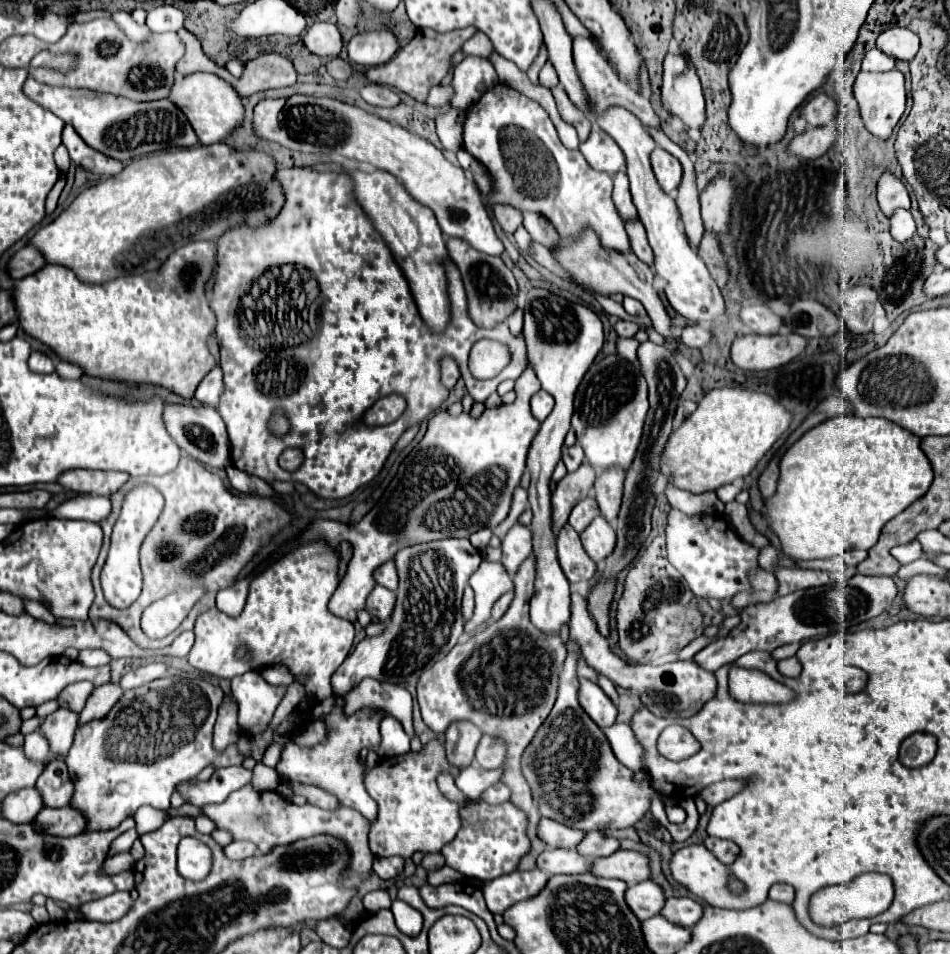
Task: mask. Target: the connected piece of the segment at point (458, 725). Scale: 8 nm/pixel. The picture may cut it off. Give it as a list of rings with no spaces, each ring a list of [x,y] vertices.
[[[453,722],[445,734],[445,752],[451,766],[463,770],[473,762],[481,732],[471,722]]]

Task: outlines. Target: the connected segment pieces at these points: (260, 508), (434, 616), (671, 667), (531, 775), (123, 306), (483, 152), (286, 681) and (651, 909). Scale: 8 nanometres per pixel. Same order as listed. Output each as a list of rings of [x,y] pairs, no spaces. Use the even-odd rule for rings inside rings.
[[[183,456],[181,462],[177,464],[177,468],[173,472],[169,472],[167,476],[143,476],[143,478],[129,478],[119,492],[115,492],[111,496],[111,504],[113,510],[109,514],[107,520],[101,522],[101,528],[105,532],[105,540],[103,540],[103,548],[99,554],[99,560],[93,568],[93,588],[95,588],[95,602],[89,610],[89,618],[99,618],[99,620],[109,620],[109,622],[117,622],[127,634],[129,638],[139,646],[139,648],[165,648],[173,642],[171,634],[163,640],[151,640],[143,634],[139,620],[141,620],[141,612],[155,600],[165,598],[167,594],[179,590],[179,588],[205,588],[203,598],[193,606],[193,610],[189,612],[189,616],[185,618],[185,622],[181,624],[181,628],[177,628],[177,632],[183,630],[193,630],[193,624],[197,620],[199,614],[203,614],[205,610],[215,606],[215,594],[227,586],[233,586],[241,568],[265,546],[273,540],[273,536],[291,522],[289,512],[285,512],[283,508],[279,508],[275,502],[271,502],[269,498],[259,498],[253,494],[245,494],[241,498],[241,494],[229,490],[225,486],[225,482],[205,464]],[[139,484],[151,484],[155,486],[163,498],[165,498],[165,506],[163,512],[157,520],[157,524],[153,526],[153,530],[147,534],[143,546],[141,546],[141,570],[143,570],[143,592],[141,596],[135,600],[135,604],[131,604],[125,610],[115,610],[113,606],[109,606],[103,598],[101,592],[101,584],[99,584],[99,570],[105,564],[107,558],[107,548],[109,548],[109,536],[113,530],[113,524],[119,518],[121,512],[121,504],[123,498],[127,494],[127,490],[139,486]]]
[[[447,538],[403,548],[393,560],[399,572],[399,588],[391,620],[379,636],[363,638],[337,668],[333,674],[335,696],[347,694],[363,678],[399,686],[417,680],[423,670],[445,658],[463,634],[461,596],[471,574],[483,560],[481,552],[467,538]]]
[[[577,592],[571,594],[571,638],[581,646],[583,658],[591,668],[597,672],[605,674],[613,684],[625,688],[625,690],[635,690],[643,702],[645,708],[649,708],[655,716],[663,718],[675,718],[675,716],[693,716],[695,712],[701,710],[701,706],[715,696],[717,690],[717,680],[715,674],[703,670],[697,666],[693,660],[677,660],[671,664],[663,666],[645,666],[645,664],[629,664],[615,656],[609,646],[607,638],[603,638],[595,626],[595,620],[587,612],[587,602],[583,596]]]
[[[569,654],[561,670],[557,702],[551,714],[547,716],[547,720],[543,722],[543,726],[537,730],[535,738],[531,740],[531,746],[527,746],[527,750],[523,752],[523,758],[521,758],[523,776],[527,778],[527,784],[531,786],[531,794],[539,806],[541,816],[545,818],[551,818],[565,826],[573,826],[583,832],[591,832],[591,830],[603,832],[609,828],[633,826],[637,820],[641,820],[649,812],[651,798],[657,794],[657,790],[653,788],[649,778],[645,778],[643,784],[633,782],[633,772],[615,758],[601,728],[583,712],[583,708],[577,702],[575,668],[577,668],[577,654]]]
[[[191,242],[175,250],[167,262],[153,274],[121,276],[107,284],[85,284],[63,266],[47,264],[35,274],[19,280],[13,288],[13,300],[23,332],[49,346],[61,360],[83,368],[85,376],[127,382],[133,386],[163,386],[169,392],[191,400],[199,382],[215,366],[207,348],[207,338],[215,330],[215,314],[205,298],[205,284],[211,278],[215,258],[213,242]]]
[[[497,84],[467,110],[463,148],[473,154],[491,176],[487,204],[509,204],[545,216],[559,234],[575,234],[579,226],[591,226],[609,250],[631,252],[623,220],[611,200],[613,176],[591,170],[581,152],[567,150],[549,114],[525,94],[511,86]]]
[[[265,666],[261,670],[261,676],[269,682],[269,684],[275,684],[275,686],[289,686],[293,682],[291,678],[291,672],[285,668],[285,666]]]
[[[643,880],[635,886],[629,886],[625,898],[627,898],[627,906],[631,906],[631,912],[635,912],[639,920],[647,920],[655,916],[665,904],[663,890],[651,880]]]

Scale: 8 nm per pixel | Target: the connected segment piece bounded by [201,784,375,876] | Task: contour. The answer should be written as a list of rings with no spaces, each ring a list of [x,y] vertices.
[[[251,784],[235,790],[223,804],[203,806],[201,812],[215,822],[217,828],[227,830],[233,840],[249,840],[257,846],[259,854],[265,854],[265,850],[271,850],[271,846],[289,846],[289,842],[295,842],[299,838],[311,838],[315,834],[327,834],[333,838],[339,838],[347,842],[347,850],[351,854],[351,862],[345,870],[345,876],[353,874],[369,874],[373,868],[373,852],[367,844],[369,824],[367,818],[363,818],[357,810],[351,808],[337,808],[337,810],[323,810],[319,806],[297,806],[289,800],[285,800],[279,792],[257,792]]]

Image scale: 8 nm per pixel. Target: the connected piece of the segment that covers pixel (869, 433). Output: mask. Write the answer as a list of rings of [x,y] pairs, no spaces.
[[[835,416],[835,418],[829,418],[825,422],[821,422],[819,426],[811,428],[809,432],[805,432],[793,446],[787,448],[787,452],[781,456],[781,462],[779,462],[779,482],[777,482],[777,490],[771,498],[765,498],[763,504],[765,504],[765,516],[767,516],[767,522],[769,522],[769,528],[771,532],[779,538],[781,542],[781,552],[789,558],[789,560],[815,560],[815,558],[831,558],[831,556],[839,556],[847,550],[855,550],[855,548],[861,548],[861,550],[869,550],[871,546],[875,546],[877,542],[877,536],[881,532],[881,528],[891,520],[895,518],[899,512],[903,512],[907,506],[911,506],[917,498],[921,498],[931,482],[933,482],[933,470],[931,470],[931,464],[927,460],[927,456],[923,454],[921,446],[919,446],[919,438],[907,430],[903,430],[901,426],[897,424],[891,424],[889,420],[883,420],[883,418],[857,418],[857,416]]]

